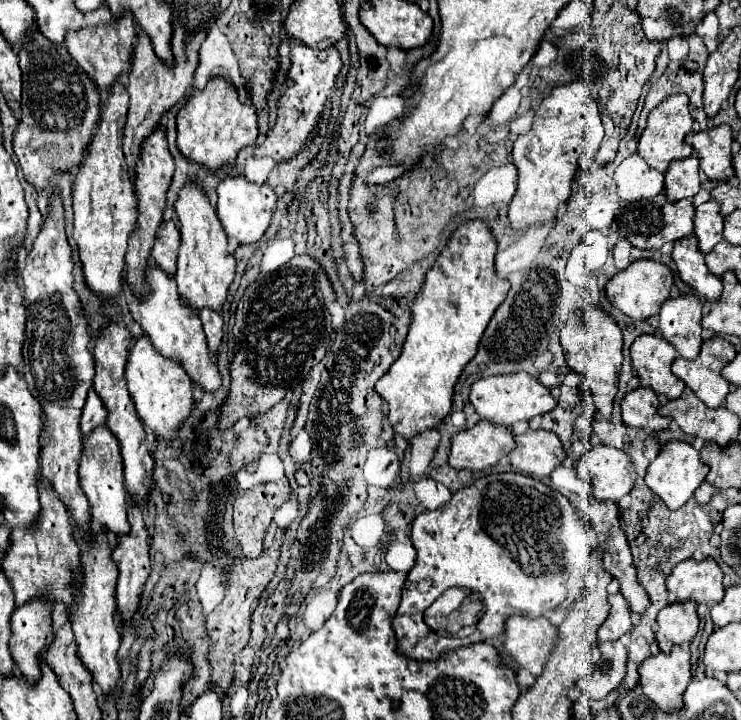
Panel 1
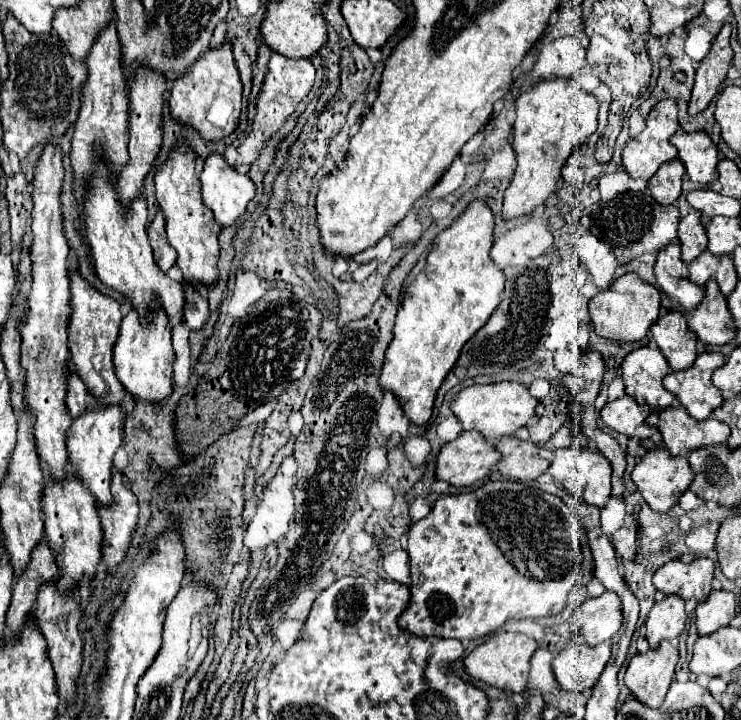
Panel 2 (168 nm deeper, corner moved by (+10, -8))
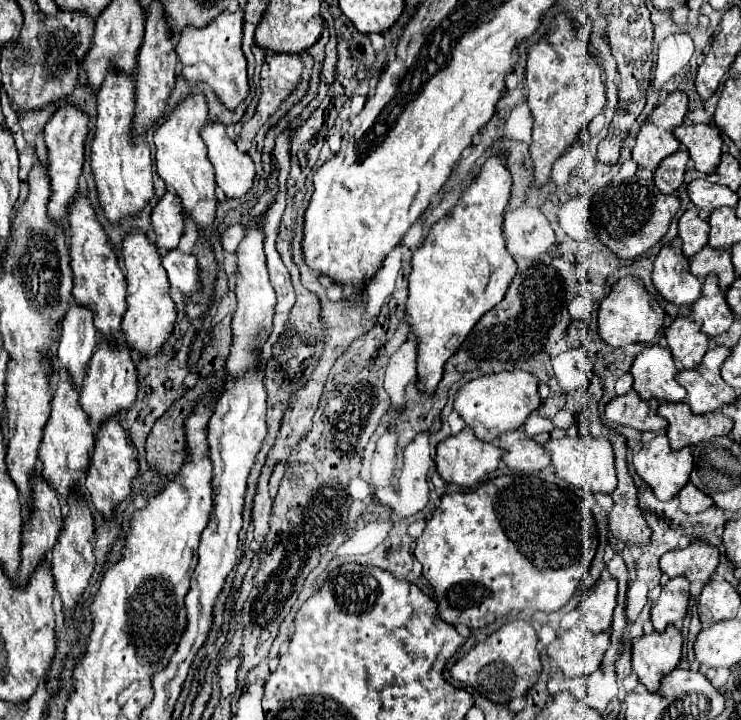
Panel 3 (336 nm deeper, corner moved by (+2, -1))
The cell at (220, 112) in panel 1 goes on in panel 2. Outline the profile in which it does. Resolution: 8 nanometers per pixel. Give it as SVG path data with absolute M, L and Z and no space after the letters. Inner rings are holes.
M222 42L218 48L208 48L188 68L188 72L178 76L172 84L172 116L180 122L190 122L206 140L222 140L236 130L240 118L240 104L242 82L232 58L230 42Z

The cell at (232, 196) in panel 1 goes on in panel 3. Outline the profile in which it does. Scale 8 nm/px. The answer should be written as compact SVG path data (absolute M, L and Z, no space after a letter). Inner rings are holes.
M208 123L202 129L202 139L208 147L208 159L216 171L216 183L228 199L244 197L254 185L254 161L248 153L242 153L234 141L226 137L226 129L220 123Z

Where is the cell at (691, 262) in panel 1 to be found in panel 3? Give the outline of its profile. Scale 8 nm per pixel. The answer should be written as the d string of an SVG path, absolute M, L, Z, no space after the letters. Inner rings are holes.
M678 237L658 253L652 281L660 295L674 305L692 305L700 297L702 281L690 273L690 263L682 253L682 241Z

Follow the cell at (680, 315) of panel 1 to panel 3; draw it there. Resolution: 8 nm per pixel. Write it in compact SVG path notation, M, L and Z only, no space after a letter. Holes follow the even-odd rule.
M678 315L664 329L664 335L678 367L694 369L700 365L704 353L708 351L708 337L702 333L698 321Z

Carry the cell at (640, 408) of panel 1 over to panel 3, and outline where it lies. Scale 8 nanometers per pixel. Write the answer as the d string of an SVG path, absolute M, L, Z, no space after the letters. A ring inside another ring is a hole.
M632 389L626 395L620 395L612 399L606 405L606 419L612 423L620 423L638 431L644 431L644 419L650 413L650 407L646 401L640 399L640 395Z

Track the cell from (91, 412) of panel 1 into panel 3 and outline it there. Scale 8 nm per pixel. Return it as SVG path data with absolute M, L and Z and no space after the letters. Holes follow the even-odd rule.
M72 305L62 319L60 329L60 345L58 345L58 359L68 371L76 389L80 389L88 361L92 359L92 351L98 345L96 329L92 323L92 313L86 307Z

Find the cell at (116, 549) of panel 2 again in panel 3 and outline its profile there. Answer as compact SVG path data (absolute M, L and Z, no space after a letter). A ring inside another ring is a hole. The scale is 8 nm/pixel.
M118 417L108 419L106 423L100 425L96 433L96 445L92 451L92 463L88 469L88 479L84 483L94 507L102 513L106 521L114 521L114 511L116 507L132 495L132 481L138 477L138 459L136 459L136 449L132 443L126 439L124 429L118 421Z

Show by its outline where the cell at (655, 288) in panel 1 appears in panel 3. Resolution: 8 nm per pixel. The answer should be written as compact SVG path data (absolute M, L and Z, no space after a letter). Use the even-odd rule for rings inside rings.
M628 275L616 281L610 293L602 299L598 307L598 333L612 347L624 347L628 343L652 343L658 331L664 327L666 313L658 305L656 295L646 291L640 279Z

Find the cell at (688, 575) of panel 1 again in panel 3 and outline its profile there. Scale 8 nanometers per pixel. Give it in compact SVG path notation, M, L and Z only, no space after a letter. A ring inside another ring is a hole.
M704 541L690 543L686 549L674 549L660 557L660 569L668 577L688 577L688 581L708 583L718 567L718 547Z

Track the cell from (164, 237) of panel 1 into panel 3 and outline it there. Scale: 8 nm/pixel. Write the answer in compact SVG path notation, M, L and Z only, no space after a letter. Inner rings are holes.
M168 191L152 211L152 227L156 233L156 245L160 249L176 249L184 233L182 203L180 197Z

